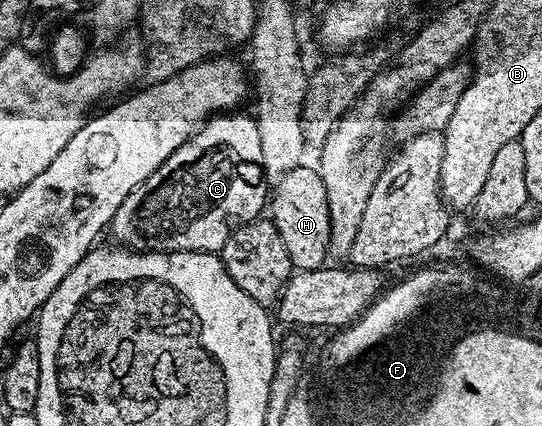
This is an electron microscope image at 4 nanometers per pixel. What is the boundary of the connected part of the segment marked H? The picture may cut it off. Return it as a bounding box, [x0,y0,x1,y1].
[270,164,330,270]

